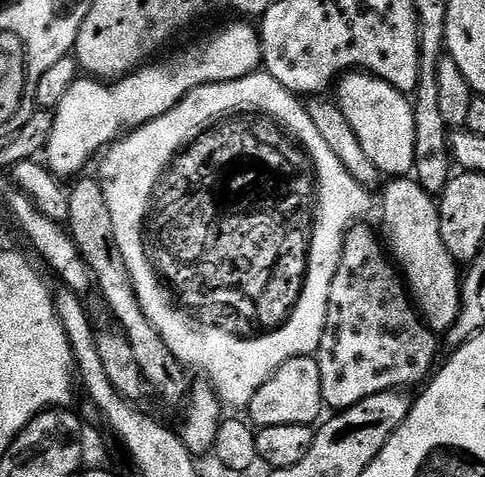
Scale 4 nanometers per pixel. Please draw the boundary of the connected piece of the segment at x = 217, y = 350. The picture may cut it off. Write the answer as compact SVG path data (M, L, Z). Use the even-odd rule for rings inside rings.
M256 71L250 73L247 77L242 77L236 81L226 81L225 83L213 83L212 85L202 85L193 90L189 95L185 95L185 99L181 99L181 103L174 105L169 111L165 111L165 115L161 115L157 119L153 119L149 123L140 125L138 129L130 130L126 135L119 138L102 154L101 162L103 166L97 172L98 180L103 183L105 191L105 199L109 203L109 215L113 215L113 231L117 235L117 247L121 251L121 255L125 259L125 267L129 269L129 275L135 284L135 290L140 299L142 299L142 307L157 307L165 313L195 313L201 307L219 307L225 305L229 301L235 301L239 297L303 297L303 305L299 305L299 309L295 313L295 317L291 317L291 325L287 325L287 329L283 329L283 333L275 333L275 337L263 337L263 341L251 341L251 345L239 345L239 341L231 341L231 337L223 337L223 333L211 333L211 337L207 337L207 345L203 345L203 341L195 341L195 353L207 353L207 361L203 361L203 357L199 357L199 361L193 362L190 368L192 370L203 372L206 384L214 389L215 394L219 396L220 402L224 406L240 405L246 407L251 404L253 395L257 395L257 391L264 383L272 377L279 368L287 362L290 357L309 357L319 352L319 344L321 343L321 335L325 327L325 319L329 311L329 287L333 283L333 275L337 275L337 263L341 259L341 251L343 250L343 236L347 234L347 230L356 224L367 213L367 208L371 205L371 197L368 190L361 184L357 183L357 179L353 179L353 175L349 175L349 171L345 171L345 167L339 165L337 155L333 155L333 151L329 151L328 145L321 139L317 127L313 123L313 119L309 119L309 111L306 104L295 94L290 93L285 87L281 87L281 83L277 83L277 79L273 79L273 75L269 75L265 71ZM159 287L167 293L167 297L159 297Z

